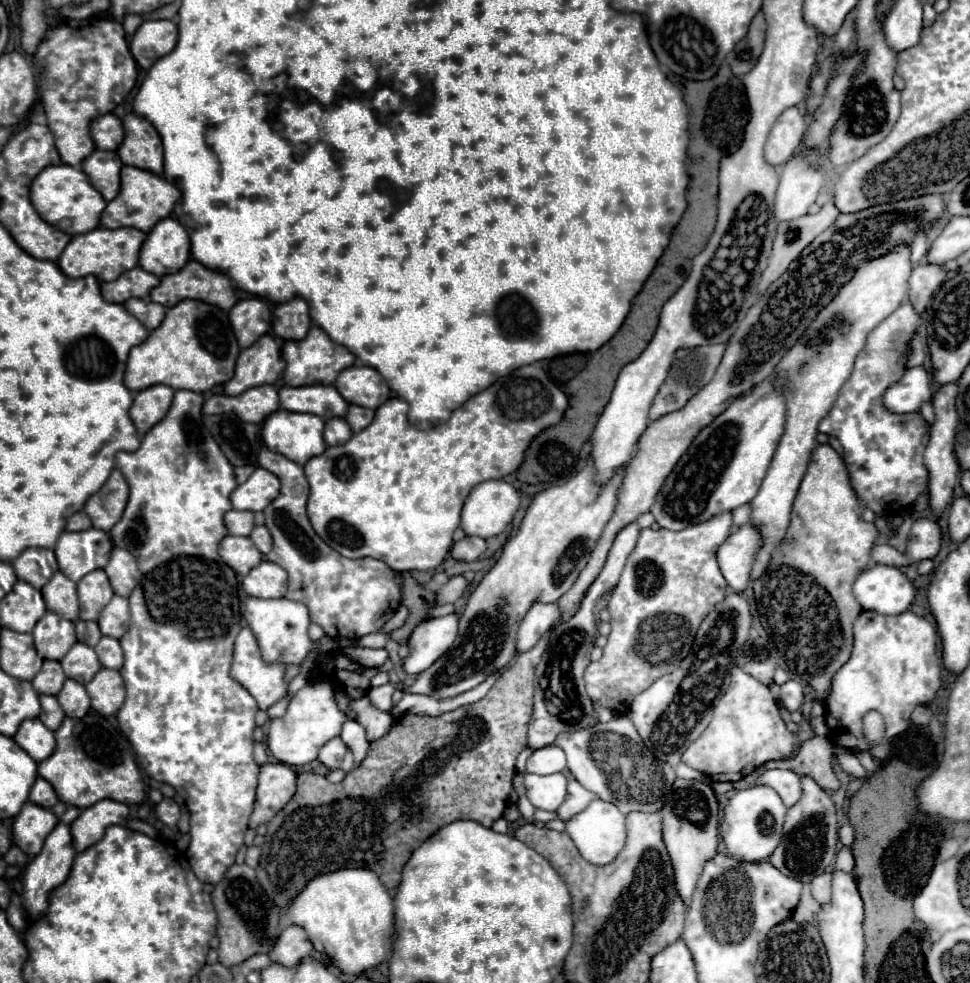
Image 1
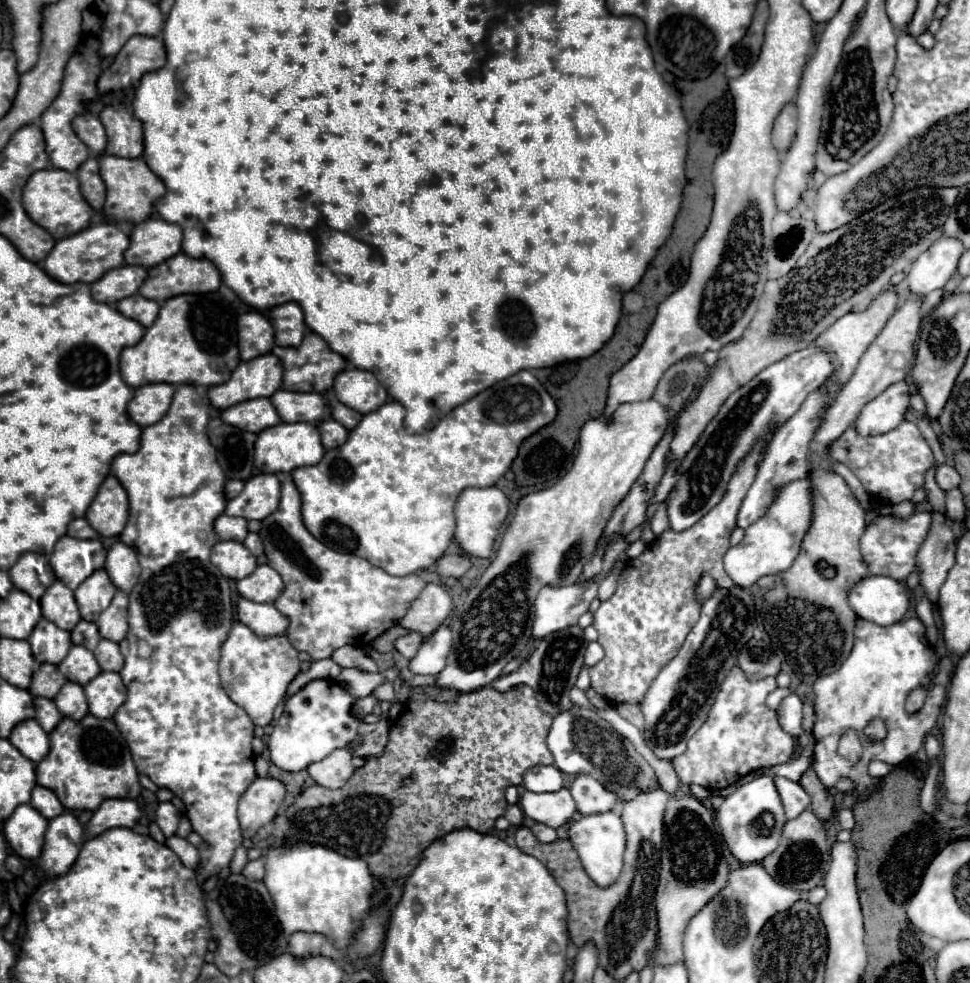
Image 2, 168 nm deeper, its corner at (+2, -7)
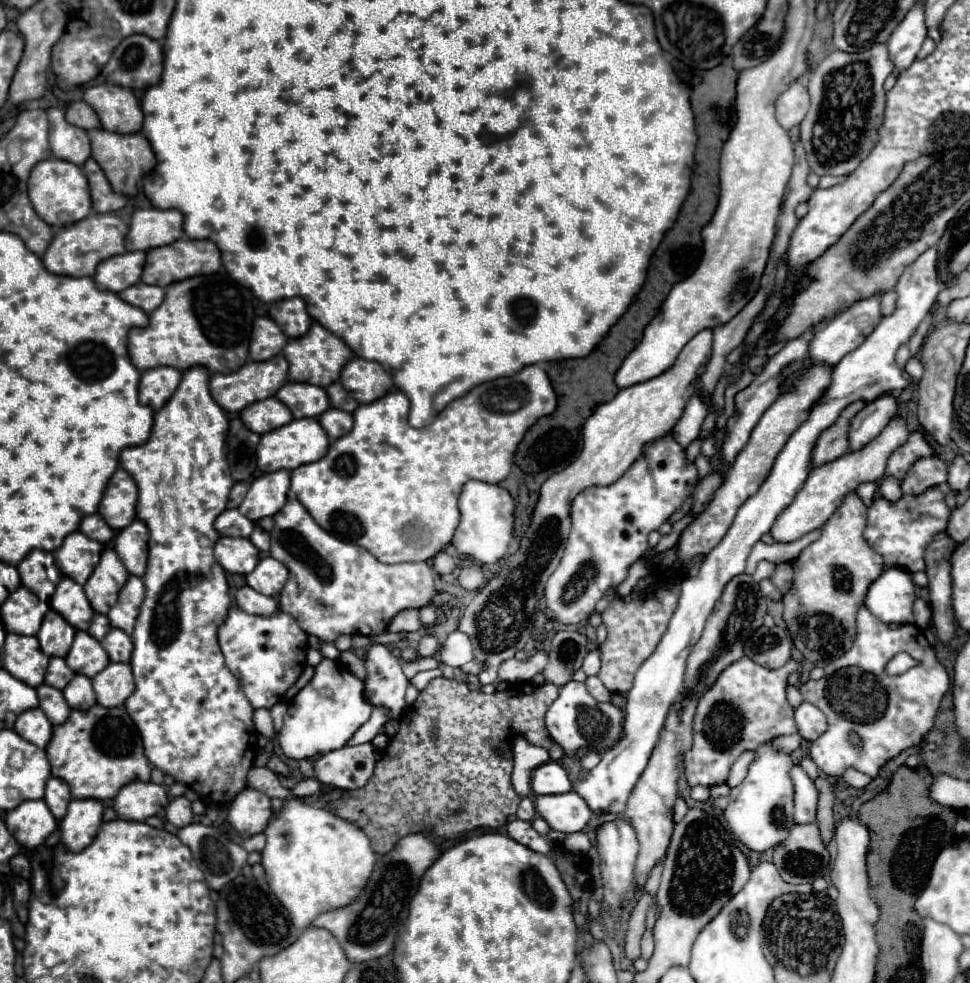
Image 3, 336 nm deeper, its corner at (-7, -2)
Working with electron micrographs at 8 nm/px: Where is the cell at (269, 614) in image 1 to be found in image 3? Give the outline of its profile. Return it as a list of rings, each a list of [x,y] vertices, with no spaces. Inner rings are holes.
[[[243,586],[235,592],[235,600],[237,606],[241,610],[245,610],[247,614],[257,614],[257,616],[273,616],[279,612],[277,602],[271,596],[259,594],[257,590],[253,590],[251,586]]]

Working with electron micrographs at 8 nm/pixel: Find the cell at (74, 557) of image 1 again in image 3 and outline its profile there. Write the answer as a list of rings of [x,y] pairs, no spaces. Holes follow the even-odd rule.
[[[73,532],[63,540],[61,548],[57,548],[53,556],[65,576],[79,584],[85,584],[99,564],[103,550],[105,546],[101,542],[87,538],[83,532]]]

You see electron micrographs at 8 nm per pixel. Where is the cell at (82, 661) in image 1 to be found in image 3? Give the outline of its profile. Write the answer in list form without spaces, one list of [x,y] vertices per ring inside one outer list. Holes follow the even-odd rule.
[[[87,632],[75,634],[75,642],[69,654],[65,656],[65,660],[67,660],[67,666],[71,666],[71,670],[75,670],[77,674],[85,674],[89,678],[99,674],[109,664],[107,652]]]

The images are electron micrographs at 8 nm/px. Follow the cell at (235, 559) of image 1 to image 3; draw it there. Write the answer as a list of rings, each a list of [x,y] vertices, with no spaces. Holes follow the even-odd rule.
[[[219,538],[215,544],[215,560],[229,574],[249,574],[259,562],[259,550],[247,538]]]

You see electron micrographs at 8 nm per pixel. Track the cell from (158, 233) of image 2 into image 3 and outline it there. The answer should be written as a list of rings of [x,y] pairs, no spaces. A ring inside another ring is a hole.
[[[135,210],[125,248],[129,252],[147,252],[159,246],[169,246],[179,238],[183,238],[183,214],[179,210]]]

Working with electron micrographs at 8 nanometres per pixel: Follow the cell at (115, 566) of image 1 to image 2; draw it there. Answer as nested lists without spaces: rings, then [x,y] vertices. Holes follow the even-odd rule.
[[[116,541],[106,555],[106,567],[104,567],[112,579],[112,583],[124,591],[130,593],[132,587],[138,583],[140,577],[140,565],[136,551],[122,541]]]

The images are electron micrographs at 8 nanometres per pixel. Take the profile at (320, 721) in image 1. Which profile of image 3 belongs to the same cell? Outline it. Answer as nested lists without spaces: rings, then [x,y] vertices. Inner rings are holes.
[[[323,658],[315,666],[311,682],[291,700],[285,724],[279,730],[279,746],[291,760],[313,758],[343,748],[353,734],[369,720],[371,704],[365,700],[363,682],[355,678],[341,662]]]

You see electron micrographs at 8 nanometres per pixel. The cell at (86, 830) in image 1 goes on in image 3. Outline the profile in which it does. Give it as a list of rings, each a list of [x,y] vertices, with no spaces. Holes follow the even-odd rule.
[[[131,782],[123,786],[113,802],[119,820],[143,822],[167,804],[167,790],[153,782]]]

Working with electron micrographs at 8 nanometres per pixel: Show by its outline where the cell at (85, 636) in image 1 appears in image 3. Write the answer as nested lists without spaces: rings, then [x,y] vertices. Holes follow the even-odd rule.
[[[95,614],[93,616],[93,620],[91,620],[91,626],[89,626],[89,634],[93,636],[93,638],[97,638],[97,640],[103,640],[105,638],[105,634],[111,630],[111,626],[109,626],[109,620],[107,620],[107,616],[103,616],[103,614]]]

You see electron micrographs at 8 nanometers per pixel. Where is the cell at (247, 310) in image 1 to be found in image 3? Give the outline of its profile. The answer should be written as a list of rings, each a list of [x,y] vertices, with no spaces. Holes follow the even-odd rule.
[[[269,316],[255,318],[251,332],[251,346],[249,346],[249,356],[255,362],[273,358],[283,350],[285,344],[287,344],[287,336],[279,330],[275,320],[271,320]]]

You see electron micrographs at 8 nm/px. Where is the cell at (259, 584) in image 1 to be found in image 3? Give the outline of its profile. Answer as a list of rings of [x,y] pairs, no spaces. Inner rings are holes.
[[[265,556],[259,562],[259,566],[251,574],[247,574],[247,584],[265,596],[279,594],[285,582],[287,582],[287,568],[271,556]]]

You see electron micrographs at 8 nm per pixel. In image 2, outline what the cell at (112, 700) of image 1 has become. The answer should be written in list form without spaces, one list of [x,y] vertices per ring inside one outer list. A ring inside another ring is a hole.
[[[102,671],[84,685],[90,713],[100,719],[110,719],[126,699],[126,687],[118,673]]]

